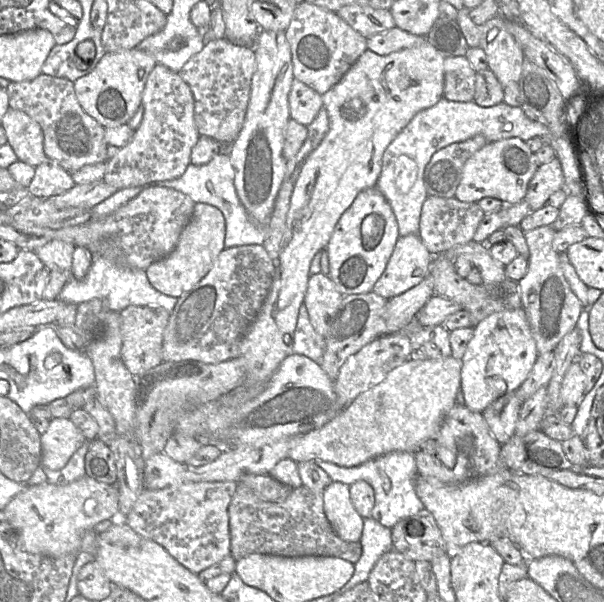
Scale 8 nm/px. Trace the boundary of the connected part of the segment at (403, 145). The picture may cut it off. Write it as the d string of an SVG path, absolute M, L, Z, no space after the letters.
M443 97L434 106L418 112L386 148L376 183L392 208L400 237L419 232L421 208L428 198L424 170L435 152L478 134L483 135L488 142L494 142L512 137L527 141L549 132L546 125L530 120L520 106L512 107L504 102L482 107L474 101L457 102Z

